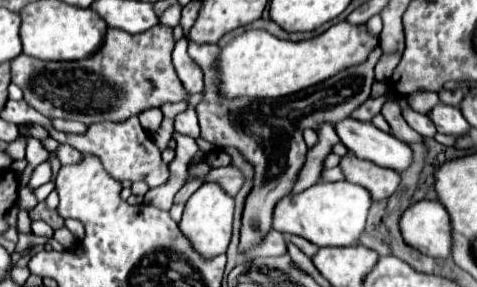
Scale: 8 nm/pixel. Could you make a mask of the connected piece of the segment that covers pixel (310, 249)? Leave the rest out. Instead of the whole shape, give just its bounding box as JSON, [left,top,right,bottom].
[290,235,318,258]

